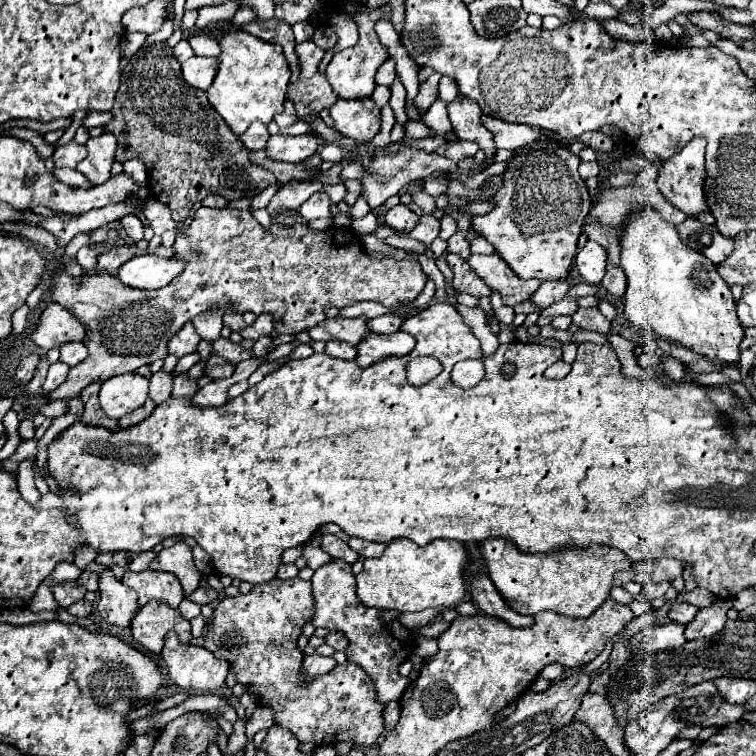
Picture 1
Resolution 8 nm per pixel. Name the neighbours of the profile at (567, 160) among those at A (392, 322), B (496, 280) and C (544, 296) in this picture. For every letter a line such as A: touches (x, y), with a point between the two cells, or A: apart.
A: apart
B: touches (514, 271)
C: touches (555, 279)

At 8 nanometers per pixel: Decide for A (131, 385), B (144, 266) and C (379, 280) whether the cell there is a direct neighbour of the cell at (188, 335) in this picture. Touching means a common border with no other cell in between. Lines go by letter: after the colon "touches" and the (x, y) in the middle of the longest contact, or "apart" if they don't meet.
A: apart
B: apart
C: touches (174, 335)

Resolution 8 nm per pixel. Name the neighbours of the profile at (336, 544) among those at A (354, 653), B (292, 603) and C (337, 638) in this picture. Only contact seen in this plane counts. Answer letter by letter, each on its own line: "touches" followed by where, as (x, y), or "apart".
A: touches (342, 560)
B: apart
C: apart

